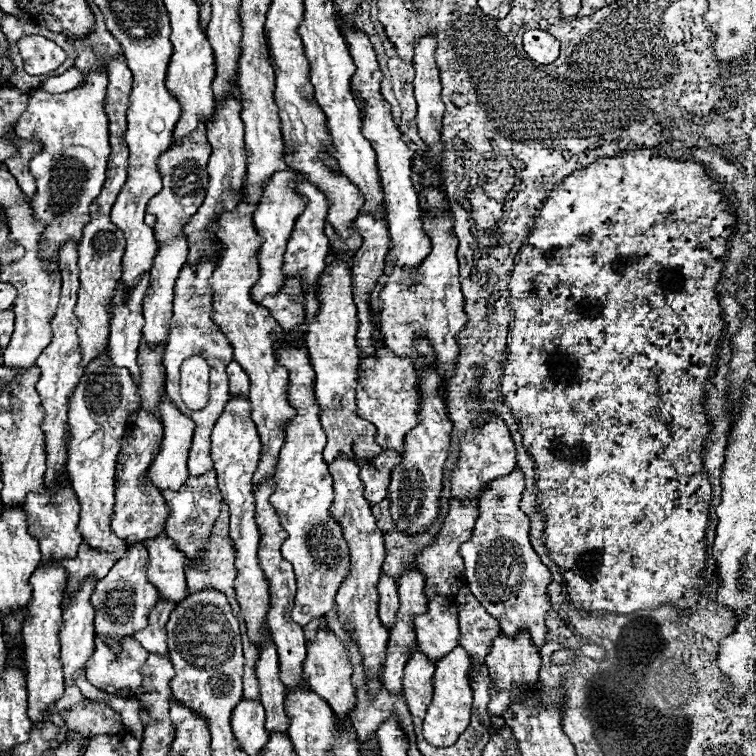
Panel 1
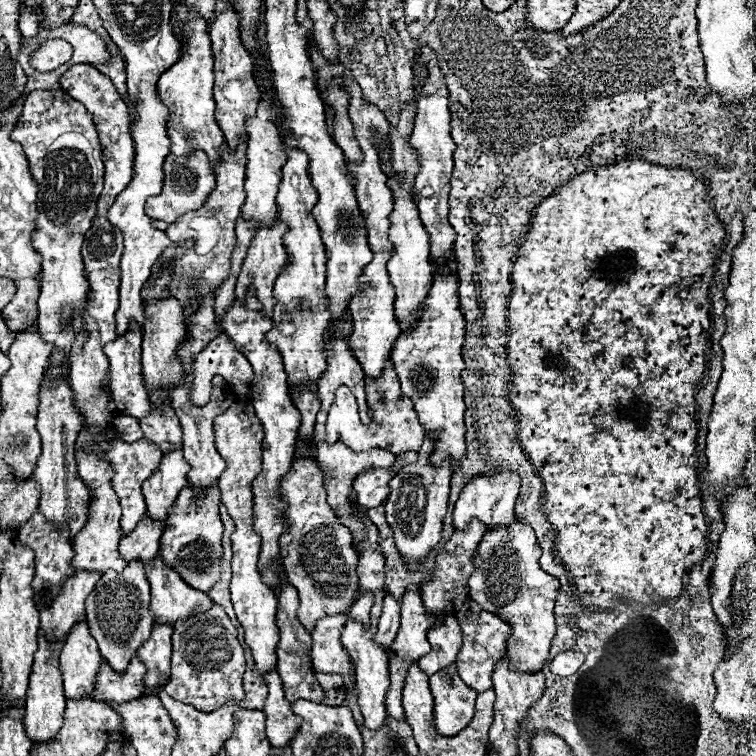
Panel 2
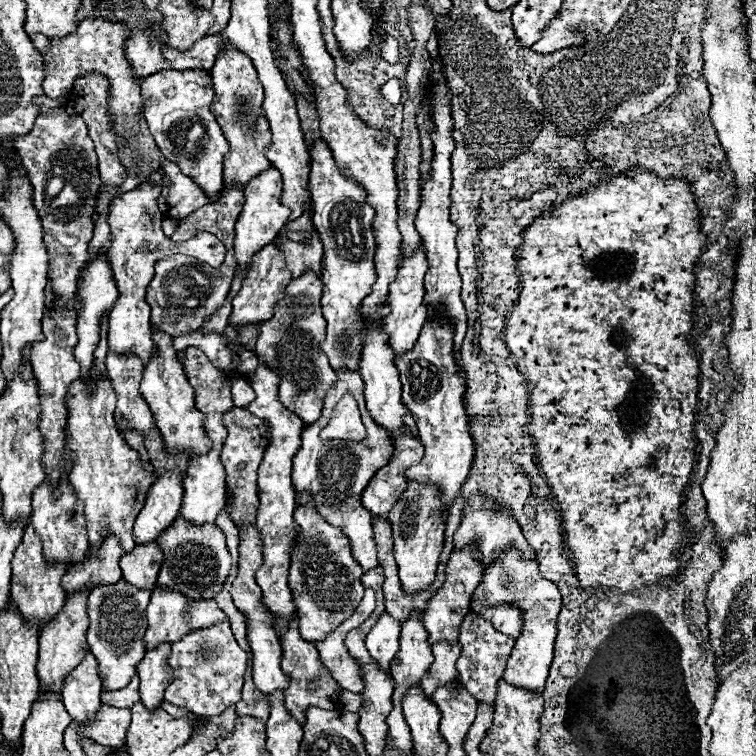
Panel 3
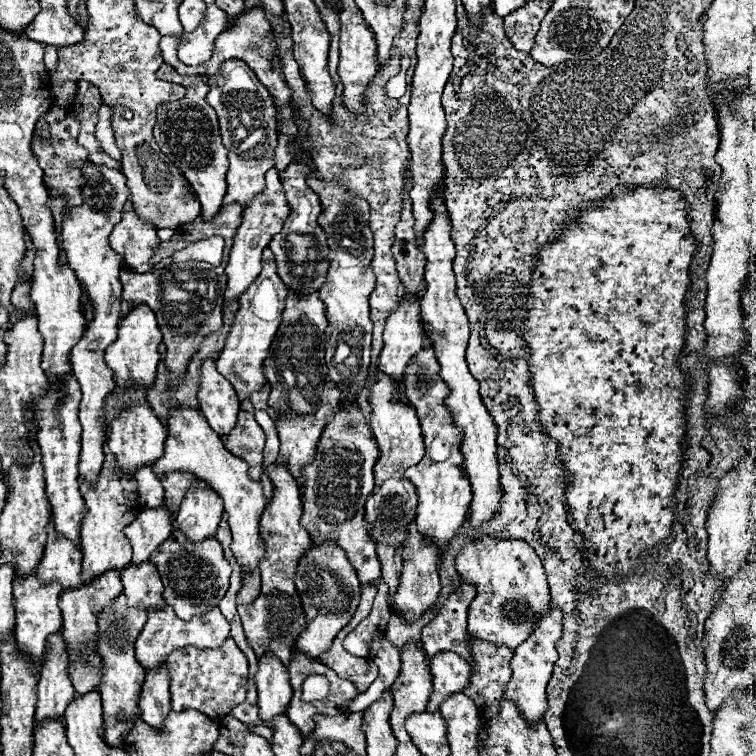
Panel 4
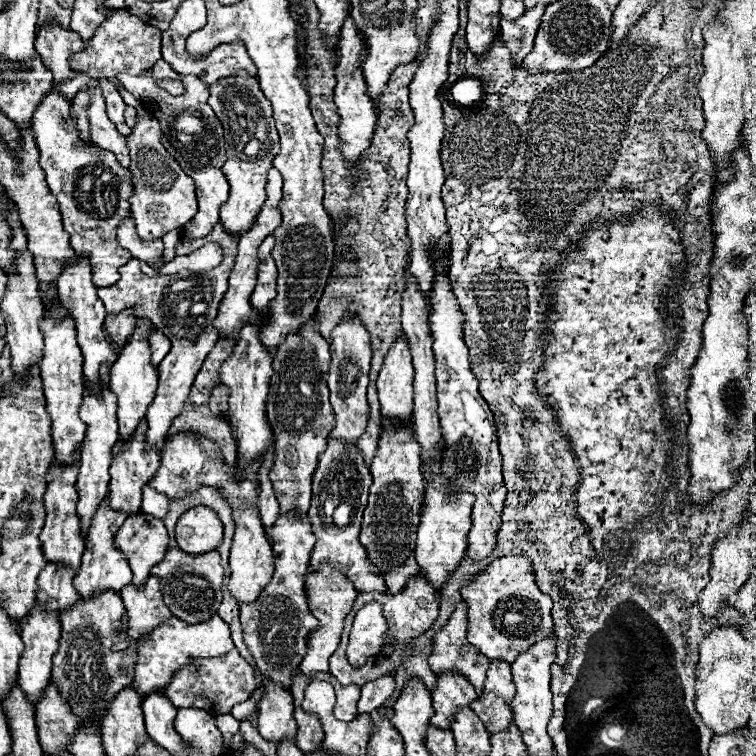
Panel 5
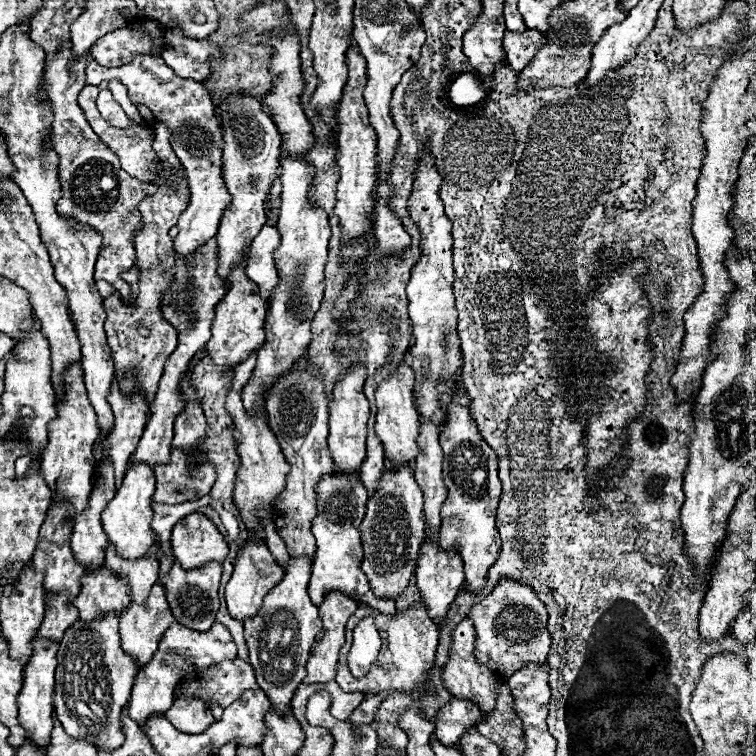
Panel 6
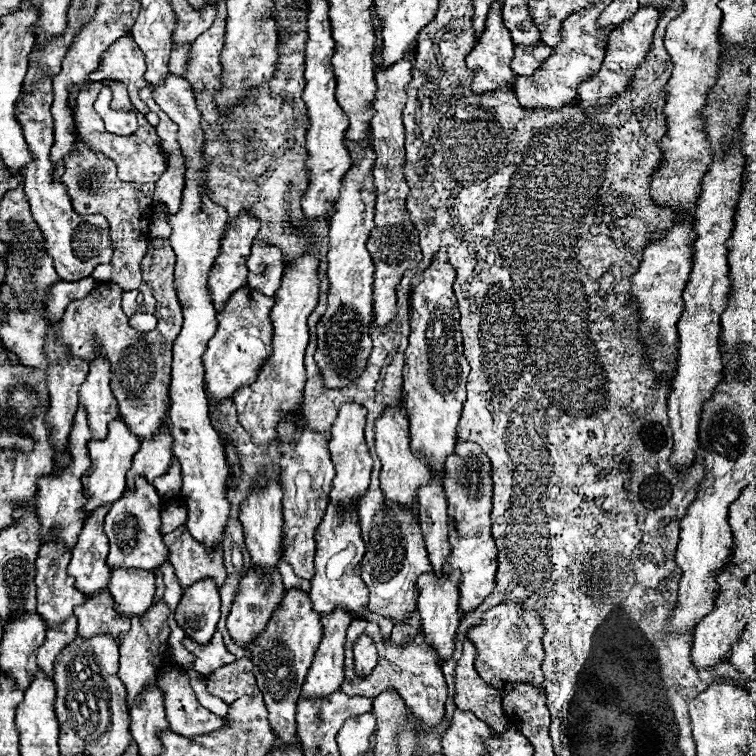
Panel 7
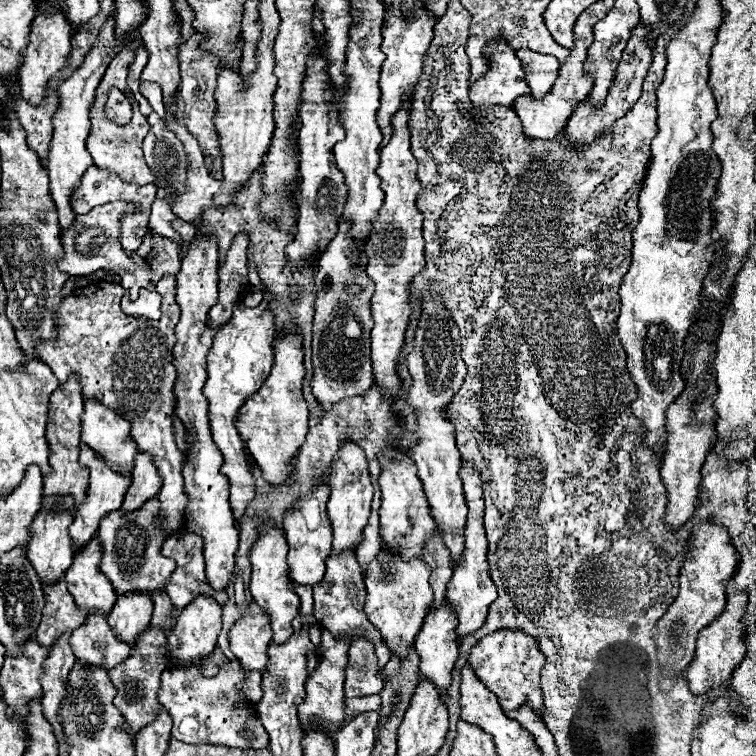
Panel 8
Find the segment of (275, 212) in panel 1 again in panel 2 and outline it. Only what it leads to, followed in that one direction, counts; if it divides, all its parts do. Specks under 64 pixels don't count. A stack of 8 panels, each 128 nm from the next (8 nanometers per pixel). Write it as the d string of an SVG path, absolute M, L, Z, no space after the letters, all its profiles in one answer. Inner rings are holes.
M278 222L278 224L272 224L272 226L266 226L266 228L260 228L258 232L254 232L254 238L252 238L252 244L248 248L248 256L244 260L244 266L242 266L242 272L238 276L238 284L236 284L236 300L238 302L244 302L246 298L246 292L248 290L254 290L256 292L256 298L260 300L262 304L262 314L270 318L272 314L272 308L274 308L274 280L276 276L288 266L290 262L290 256L282 244L282 236L288 232L288 226Z

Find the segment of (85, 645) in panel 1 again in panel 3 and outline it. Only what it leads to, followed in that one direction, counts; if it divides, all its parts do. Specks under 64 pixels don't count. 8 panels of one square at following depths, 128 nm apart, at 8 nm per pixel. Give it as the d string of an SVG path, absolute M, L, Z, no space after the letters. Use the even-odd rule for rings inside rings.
M86 654L86 658L68 674L62 690L66 712L78 726L88 724L88 718L94 720L96 710L100 708L100 690L98 662L92 654Z

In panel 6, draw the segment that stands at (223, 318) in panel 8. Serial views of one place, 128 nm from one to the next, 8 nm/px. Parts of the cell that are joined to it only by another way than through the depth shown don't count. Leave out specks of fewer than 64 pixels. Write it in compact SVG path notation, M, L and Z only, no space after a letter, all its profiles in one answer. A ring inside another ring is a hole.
M228 96L220 106L220 118L224 128L224 182L228 192L232 194L232 202L228 204L220 228L216 234L218 242L218 274L224 280L226 290L230 288L230 270L240 264L250 248L252 238L266 224L264 200L270 190L272 180L280 168L280 132L276 124L268 118L266 112L260 110L260 102L252 96ZM258 146L258 148L252 148Z

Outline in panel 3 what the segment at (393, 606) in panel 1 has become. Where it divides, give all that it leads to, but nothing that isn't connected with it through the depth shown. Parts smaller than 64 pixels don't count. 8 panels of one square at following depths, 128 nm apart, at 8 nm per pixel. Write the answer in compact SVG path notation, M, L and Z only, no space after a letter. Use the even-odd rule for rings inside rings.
M386 612L380 616L378 624L366 636L366 648L370 656L384 672L390 672L390 662L398 652L398 638L400 638L400 626Z

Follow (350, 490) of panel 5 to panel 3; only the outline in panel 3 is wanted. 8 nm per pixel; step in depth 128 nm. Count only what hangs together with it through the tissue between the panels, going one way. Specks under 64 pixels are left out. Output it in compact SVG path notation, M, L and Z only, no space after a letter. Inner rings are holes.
M338 372L338 382L324 398L322 418L318 422L314 422L312 426L306 426L302 432L302 446L300 446L298 454L294 456L294 466L292 466L292 484L300 494L308 492L312 496L312 500L316 502L316 512L328 524L338 526L348 536L352 556L356 558L356 562L362 566L364 572L372 570L378 564L378 558L376 558L376 544L372 538L372 514L360 504L360 498L362 498L366 484L376 474L376 470L380 470L382 466L388 464L392 450L394 448L392 448L388 434L372 420L372 416L368 414L368 410L364 406L364 382L362 382L360 374L358 372ZM344 394L352 394L360 406L362 420L366 426L364 444L352 444L346 440L342 440L342 442L322 440L318 436L320 430L326 428L326 424L330 422L334 406Z

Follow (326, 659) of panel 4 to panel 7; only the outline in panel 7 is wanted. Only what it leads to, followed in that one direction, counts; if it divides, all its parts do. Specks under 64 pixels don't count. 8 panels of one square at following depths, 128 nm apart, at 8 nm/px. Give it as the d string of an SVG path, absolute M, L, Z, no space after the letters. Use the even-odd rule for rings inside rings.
M354 618L350 628L348 628L348 638L346 638L344 672L346 672L346 678L342 682L342 692L346 692L348 696L378 696L382 690L392 688L406 700L406 706L410 708L412 716L418 720L416 722L418 732L424 732L424 730L440 726L440 722L444 718L444 704L446 704L446 698L448 698L448 690L446 690L446 680L442 676L442 670L438 666L436 652L424 642L422 634L418 634L404 648L394 648L390 644L382 644L376 624ZM360 634L372 636L372 640L376 642L376 648L378 648L378 664L372 670L372 674L368 674L366 678L360 678L360 676L354 674L352 646L356 642L356 638L360 638Z

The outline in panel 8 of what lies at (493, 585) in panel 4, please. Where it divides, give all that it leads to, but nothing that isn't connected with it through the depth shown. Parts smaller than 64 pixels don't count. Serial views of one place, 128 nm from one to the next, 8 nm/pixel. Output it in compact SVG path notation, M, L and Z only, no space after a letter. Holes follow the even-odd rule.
M500 630L490 636L484 636L470 652L472 670L476 678L488 686L490 692L496 694L500 706L504 712L518 710L520 706L530 706L534 712L542 708L542 690L540 690L540 670L546 664L546 658L542 652L538 652L538 642L524 634L524 632L512 632L512 630Z

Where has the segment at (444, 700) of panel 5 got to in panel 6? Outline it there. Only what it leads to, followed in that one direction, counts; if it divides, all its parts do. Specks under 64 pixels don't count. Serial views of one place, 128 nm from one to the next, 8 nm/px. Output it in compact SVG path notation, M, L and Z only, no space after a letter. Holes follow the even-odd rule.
M452 698L436 716L436 738L444 746L454 746L460 750L460 738L464 732L468 732L472 726L480 724L482 712L476 704L468 700Z

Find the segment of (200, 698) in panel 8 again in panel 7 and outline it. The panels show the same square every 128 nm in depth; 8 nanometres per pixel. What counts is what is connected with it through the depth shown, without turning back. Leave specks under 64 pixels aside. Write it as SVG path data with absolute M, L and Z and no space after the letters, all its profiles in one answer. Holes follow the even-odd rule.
M172 668L168 672L162 672L158 686L164 694L166 720L170 722L172 732L184 736L204 736L226 726L226 718L216 716L200 706L196 694L190 688L190 678L184 670Z

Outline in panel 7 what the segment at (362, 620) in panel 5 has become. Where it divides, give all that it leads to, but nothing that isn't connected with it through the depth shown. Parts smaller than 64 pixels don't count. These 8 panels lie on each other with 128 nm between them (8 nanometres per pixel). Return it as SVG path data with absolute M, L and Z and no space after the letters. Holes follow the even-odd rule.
M360 636L354 644L354 664L356 664L356 674L368 676L372 668L376 666L376 648L370 636Z

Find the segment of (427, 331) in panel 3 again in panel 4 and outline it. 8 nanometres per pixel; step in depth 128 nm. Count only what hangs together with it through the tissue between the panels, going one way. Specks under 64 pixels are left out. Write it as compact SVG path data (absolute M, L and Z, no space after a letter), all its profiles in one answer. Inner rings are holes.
M432 348L420 350L408 364L404 374L406 384L406 396L410 406L416 408L424 442L426 442L426 456L418 466L410 466L404 476L414 482L418 492L418 514L416 514L416 526L420 534L438 548L438 554L442 556L448 548L450 540L460 532L468 510L472 502L472 488L466 478L466 472L462 470L462 454L460 454L460 428L454 426L450 412L444 406L444 400L448 396L448 386L438 376L440 366L434 356Z

